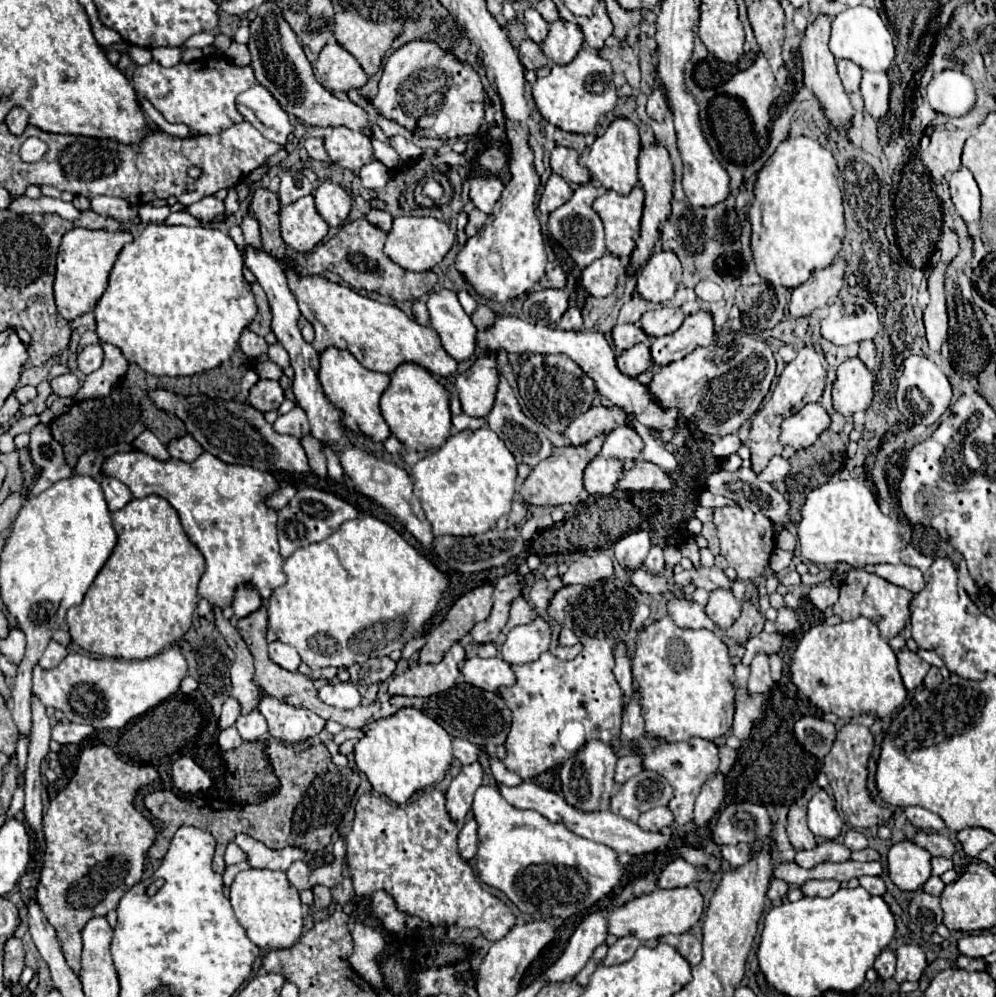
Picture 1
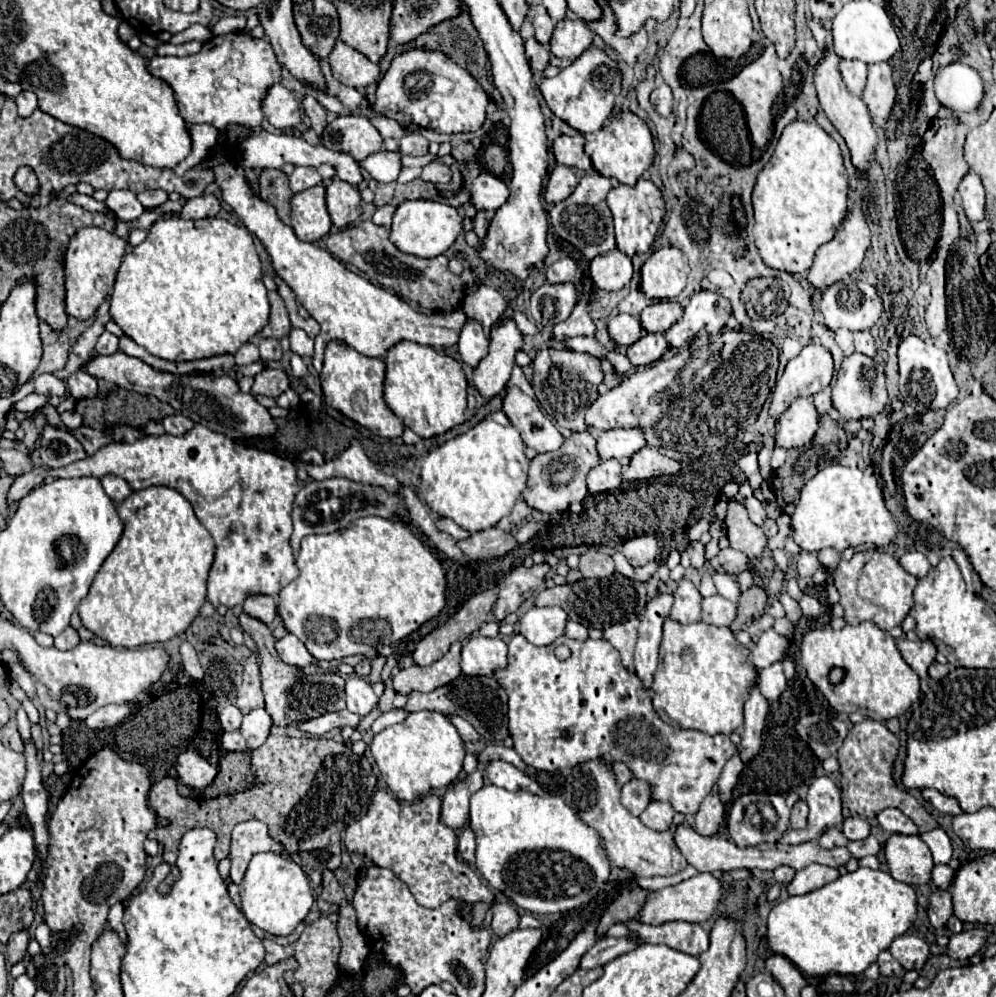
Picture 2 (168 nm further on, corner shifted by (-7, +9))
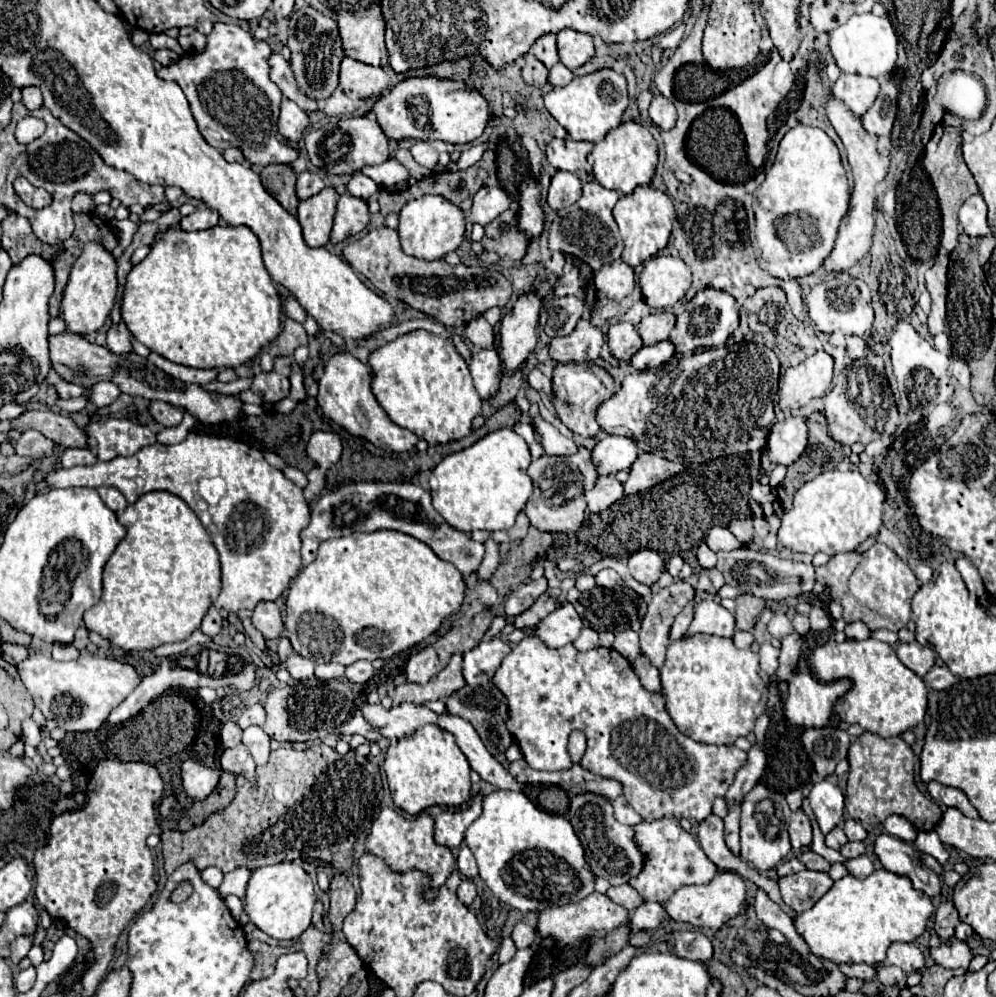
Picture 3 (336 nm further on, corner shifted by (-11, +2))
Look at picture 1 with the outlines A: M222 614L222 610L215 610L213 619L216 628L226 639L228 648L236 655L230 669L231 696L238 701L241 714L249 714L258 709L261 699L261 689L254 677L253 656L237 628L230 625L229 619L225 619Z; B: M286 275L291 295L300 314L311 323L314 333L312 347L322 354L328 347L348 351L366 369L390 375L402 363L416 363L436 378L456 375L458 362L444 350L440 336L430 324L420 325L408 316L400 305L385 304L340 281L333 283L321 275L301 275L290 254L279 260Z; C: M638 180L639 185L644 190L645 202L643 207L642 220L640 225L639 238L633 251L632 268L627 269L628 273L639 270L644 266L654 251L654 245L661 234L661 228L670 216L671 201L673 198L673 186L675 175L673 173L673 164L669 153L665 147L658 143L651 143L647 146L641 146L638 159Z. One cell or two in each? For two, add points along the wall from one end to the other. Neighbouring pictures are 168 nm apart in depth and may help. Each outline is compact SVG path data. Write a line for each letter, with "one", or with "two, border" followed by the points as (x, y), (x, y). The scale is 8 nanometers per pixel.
A: one
B: one
C: one

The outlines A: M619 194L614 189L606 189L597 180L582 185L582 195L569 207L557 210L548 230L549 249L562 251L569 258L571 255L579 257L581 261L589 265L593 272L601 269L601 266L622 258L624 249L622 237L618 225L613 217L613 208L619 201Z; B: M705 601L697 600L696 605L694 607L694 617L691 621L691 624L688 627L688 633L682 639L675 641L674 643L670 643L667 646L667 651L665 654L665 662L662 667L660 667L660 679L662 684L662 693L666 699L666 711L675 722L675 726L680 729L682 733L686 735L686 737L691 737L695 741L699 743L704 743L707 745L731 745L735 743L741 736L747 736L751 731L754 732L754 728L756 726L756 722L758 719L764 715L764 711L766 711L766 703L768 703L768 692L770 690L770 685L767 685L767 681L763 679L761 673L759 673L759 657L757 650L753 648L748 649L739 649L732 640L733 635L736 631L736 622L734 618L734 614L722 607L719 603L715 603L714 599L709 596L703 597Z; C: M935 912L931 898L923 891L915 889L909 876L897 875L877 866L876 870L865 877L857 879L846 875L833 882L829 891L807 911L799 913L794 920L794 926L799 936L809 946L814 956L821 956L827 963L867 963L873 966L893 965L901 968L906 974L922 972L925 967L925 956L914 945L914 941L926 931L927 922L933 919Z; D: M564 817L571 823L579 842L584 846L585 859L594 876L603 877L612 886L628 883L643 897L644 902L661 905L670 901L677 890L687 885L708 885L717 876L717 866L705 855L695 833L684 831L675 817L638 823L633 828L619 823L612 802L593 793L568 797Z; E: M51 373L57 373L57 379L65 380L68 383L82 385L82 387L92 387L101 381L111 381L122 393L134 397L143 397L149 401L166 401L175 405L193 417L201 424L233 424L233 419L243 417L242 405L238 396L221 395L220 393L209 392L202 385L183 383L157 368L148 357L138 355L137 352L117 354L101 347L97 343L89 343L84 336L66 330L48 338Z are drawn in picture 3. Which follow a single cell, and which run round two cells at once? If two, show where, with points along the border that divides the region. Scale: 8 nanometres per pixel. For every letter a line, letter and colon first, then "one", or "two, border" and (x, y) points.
A: one
B: two, border (685, 637), (701, 632), (731, 638)
C: two, border (912, 942), (895, 941), (885, 951), (885, 956), (880, 964)
D: two, border (633, 828), (632, 840), (643, 855), (643, 864), (641, 870), (627, 881)
E: one

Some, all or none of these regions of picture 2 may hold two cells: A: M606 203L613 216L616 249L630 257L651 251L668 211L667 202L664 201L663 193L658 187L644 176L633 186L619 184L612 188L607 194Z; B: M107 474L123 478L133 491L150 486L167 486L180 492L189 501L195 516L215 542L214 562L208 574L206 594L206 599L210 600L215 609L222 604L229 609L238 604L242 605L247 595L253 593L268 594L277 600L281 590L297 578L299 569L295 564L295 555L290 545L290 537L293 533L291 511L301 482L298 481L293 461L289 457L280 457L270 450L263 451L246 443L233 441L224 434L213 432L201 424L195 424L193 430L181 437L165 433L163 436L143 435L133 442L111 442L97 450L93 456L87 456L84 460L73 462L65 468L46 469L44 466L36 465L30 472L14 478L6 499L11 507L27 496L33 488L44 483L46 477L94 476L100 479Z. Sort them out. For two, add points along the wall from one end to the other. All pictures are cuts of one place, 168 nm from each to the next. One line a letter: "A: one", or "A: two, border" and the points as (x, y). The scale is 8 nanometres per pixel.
A: one
B: one

